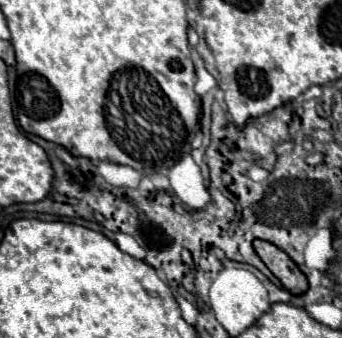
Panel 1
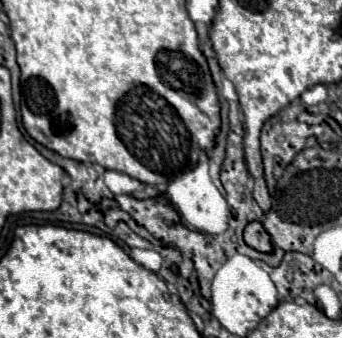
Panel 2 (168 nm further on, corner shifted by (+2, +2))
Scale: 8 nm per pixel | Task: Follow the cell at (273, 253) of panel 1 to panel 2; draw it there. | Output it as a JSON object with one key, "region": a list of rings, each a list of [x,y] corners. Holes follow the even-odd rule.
{"region":[[[251,221],[245,227],[245,243],[261,253],[273,253],[273,243],[269,233],[263,229],[263,225],[259,221]]]}

